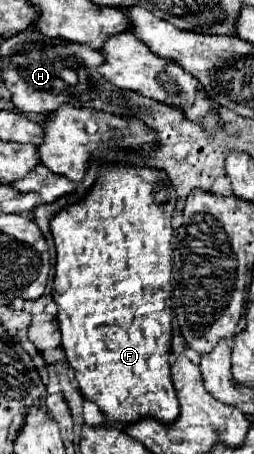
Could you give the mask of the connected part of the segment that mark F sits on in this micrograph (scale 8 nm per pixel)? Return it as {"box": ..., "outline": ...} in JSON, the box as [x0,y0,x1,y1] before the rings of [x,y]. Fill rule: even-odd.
{"box":[51,162,179,424],"outline":[[[125,162],[117,164],[101,164],[97,182],[87,190],[87,194],[67,208],[61,208],[51,218],[51,234],[55,240],[57,250],[57,262],[55,262],[55,278],[53,278],[53,300],[57,304],[57,322],[61,330],[63,350],[69,360],[69,366],[77,370],[75,380],[79,384],[79,390],[85,398],[93,400],[101,412],[107,416],[109,422],[121,422],[129,424],[139,420],[141,416],[153,416],[159,422],[173,422],[179,416],[179,402],[173,390],[171,374],[169,374],[169,352],[171,352],[171,276],[172,276],[172,247],[173,236],[172,216],[175,210],[175,190],[171,188],[171,180],[167,180],[167,174],[159,168],[147,168],[147,166],[133,166]]]}

